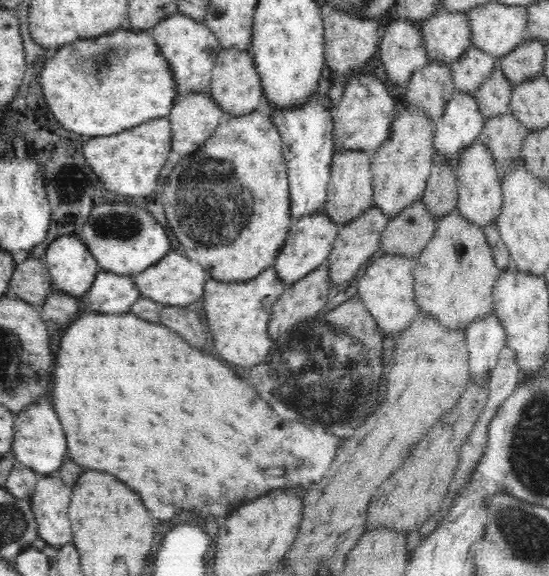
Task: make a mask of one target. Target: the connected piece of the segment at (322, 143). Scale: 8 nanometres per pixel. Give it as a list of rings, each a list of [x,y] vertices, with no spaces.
[[[315,92],[305,103],[290,108],[273,108],[270,120],[282,139],[282,152],[287,164],[293,219],[323,213],[326,207],[330,167],[335,154],[333,118],[330,98]]]

